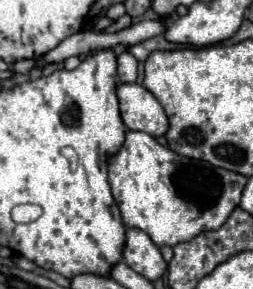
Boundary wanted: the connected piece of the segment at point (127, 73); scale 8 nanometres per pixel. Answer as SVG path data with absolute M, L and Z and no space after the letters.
M128 51L120 53L116 61L118 61L118 79L120 79L122 83L132 83L132 81L136 81L138 61L136 61Z

